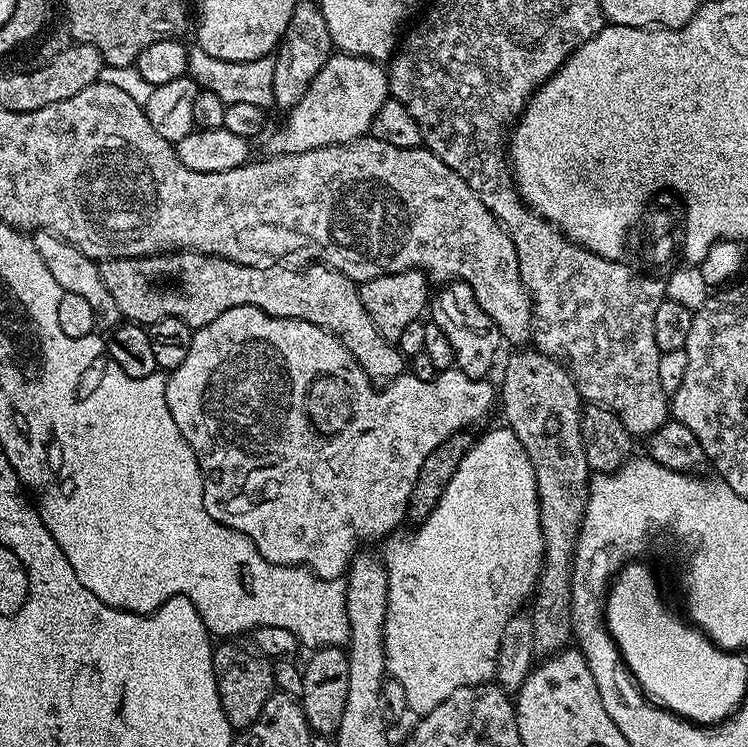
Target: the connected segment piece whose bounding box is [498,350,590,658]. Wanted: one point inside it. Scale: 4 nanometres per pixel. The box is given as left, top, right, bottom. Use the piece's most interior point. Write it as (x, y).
(542, 406)

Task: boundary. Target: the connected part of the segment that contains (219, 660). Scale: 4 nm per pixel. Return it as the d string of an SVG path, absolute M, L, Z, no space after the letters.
M220 642L215 645L212 654L212 669L216 679L216 693L222 710L228 719L228 725L234 730L251 729L262 714L262 706L277 691L276 676L272 673L273 661L269 657L253 650L243 648L240 642Z

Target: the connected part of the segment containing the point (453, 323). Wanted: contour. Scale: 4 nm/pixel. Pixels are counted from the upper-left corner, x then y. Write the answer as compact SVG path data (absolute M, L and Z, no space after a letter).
M459 282L449 283L440 293L435 293L434 299L430 304L430 320L450 338L450 346L454 346L455 367L462 374L466 374L472 380L485 379L492 368L492 363L496 360L496 355L500 352L502 337L494 318L478 306L474 298L474 290L470 290L468 284Z

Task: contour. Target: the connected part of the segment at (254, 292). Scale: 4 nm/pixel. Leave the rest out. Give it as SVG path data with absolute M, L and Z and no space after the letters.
M177 250L175 252L162 252L154 256L139 256L131 260L130 258L118 258L117 260L103 261L100 273L102 274L102 282L106 282L106 290L110 290L110 294L114 297L114 302L118 302L121 317L127 318L129 321L135 322L141 326L152 324L158 318L163 316L173 316L174 318L182 318L182 322L186 322L192 329L201 328L210 322L214 322L214 318L218 318L218 314L222 314L226 310L230 310L234 306L254 306L258 310L262 310L271 316L278 318L290 318L291 320L305 320L319 328L325 328L327 332L337 336L345 346L350 350L350 354L364 367L365 372L376 382L391 382L397 380L406 372L406 357L399 347L391 340L384 340L382 334L378 334L378 330L374 326L374 322L370 322L370 314L366 314L366 310L362 306L362 298L357 281L351 280L346 274L342 274L338 270L328 268L325 264L319 262L308 265L307 268L294 269L283 266L272 266L276 268L268 268L269 266L257 266L254 264L239 264L233 260L227 260L221 256L207 256L201 252L186 252Z

